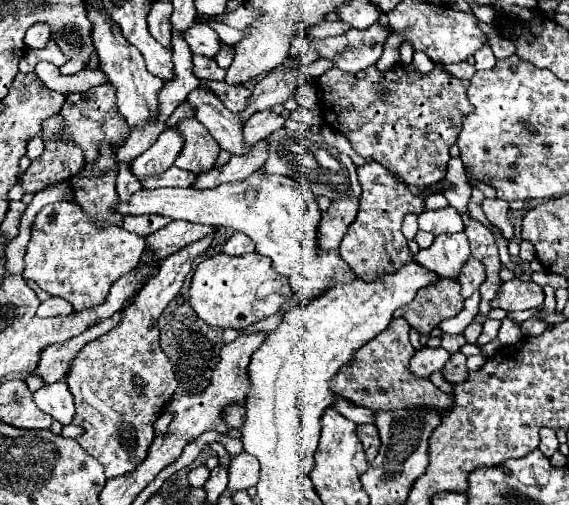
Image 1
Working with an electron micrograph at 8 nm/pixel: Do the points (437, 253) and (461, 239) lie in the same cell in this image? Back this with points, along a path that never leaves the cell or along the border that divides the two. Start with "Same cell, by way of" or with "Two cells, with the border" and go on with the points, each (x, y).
Same cell, by way of (445, 265), (461, 255)

